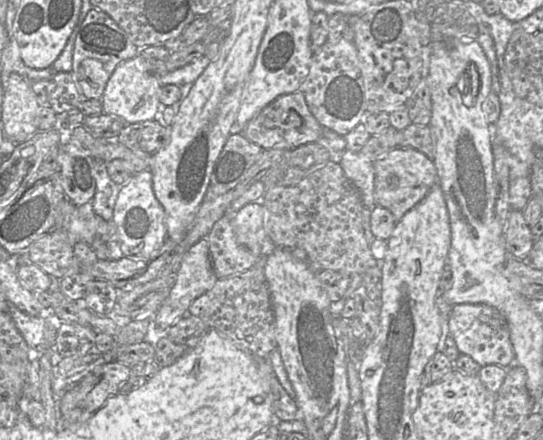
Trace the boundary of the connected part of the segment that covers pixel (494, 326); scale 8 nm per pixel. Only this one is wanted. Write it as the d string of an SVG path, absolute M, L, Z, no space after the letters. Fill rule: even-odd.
M483 303L456 304L452 307L448 328L459 352L470 356L481 367L495 364L508 369L515 364L508 323L496 308Z

